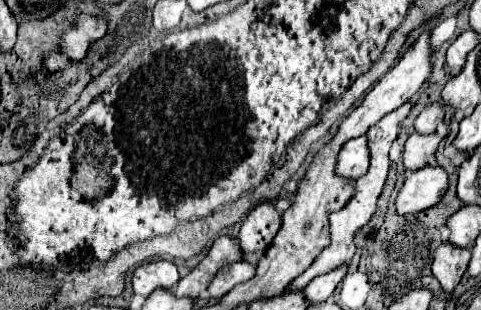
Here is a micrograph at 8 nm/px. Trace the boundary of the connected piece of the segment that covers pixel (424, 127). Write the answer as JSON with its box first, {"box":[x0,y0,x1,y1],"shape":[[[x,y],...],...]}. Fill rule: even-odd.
{"box":[415,104,445,134],"shape":[[[431,104],[427,106],[415,120],[415,130],[419,134],[433,134],[435,128],[443,122],[443,116],[445,116],[445,110],[437,104]]]}

